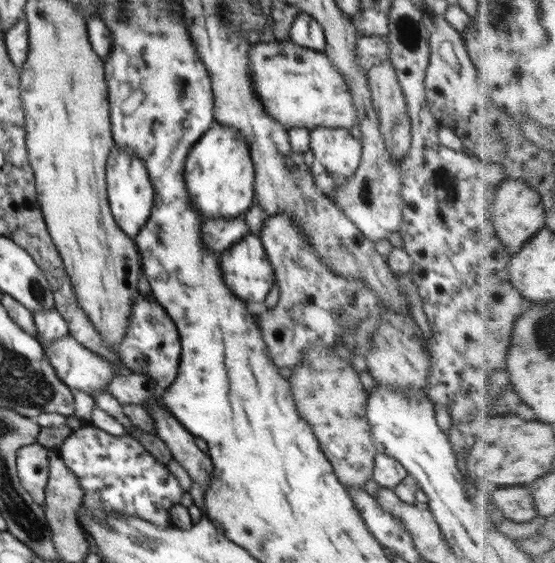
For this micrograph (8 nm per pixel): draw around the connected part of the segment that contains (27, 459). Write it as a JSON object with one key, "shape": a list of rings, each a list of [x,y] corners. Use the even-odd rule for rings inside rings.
{"shape":[[[38,442],[17,451],[17,474],[24,489],[38,505],[45,505],[50,451]]]}

